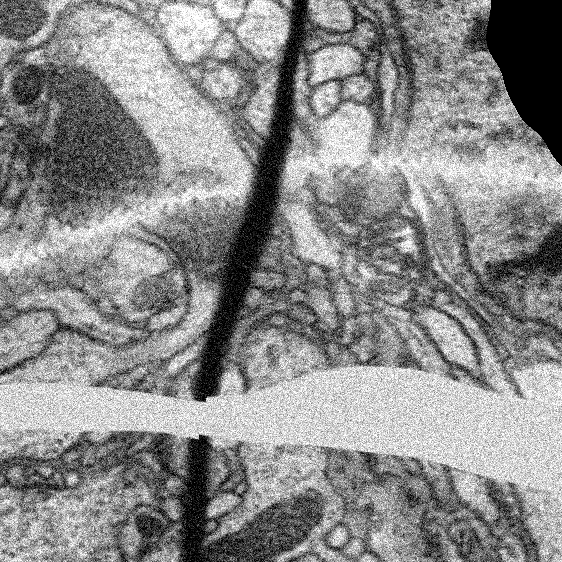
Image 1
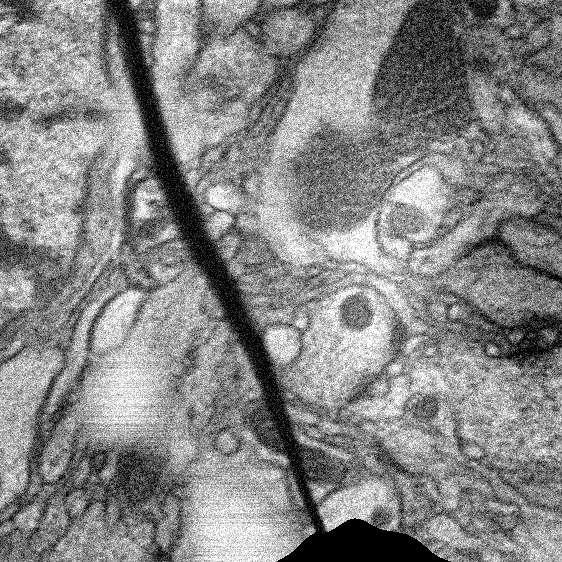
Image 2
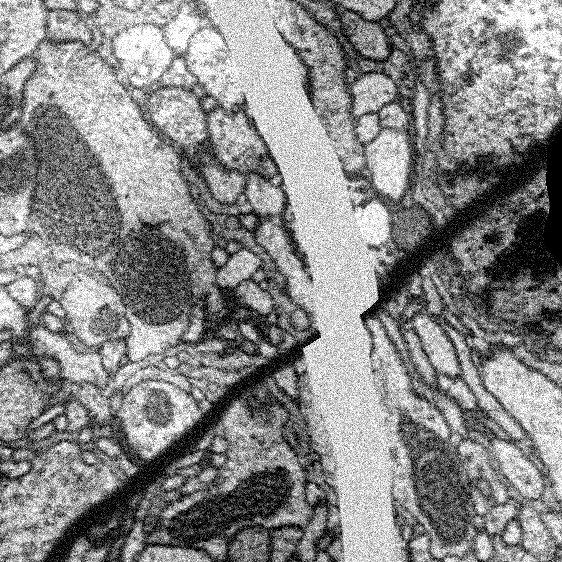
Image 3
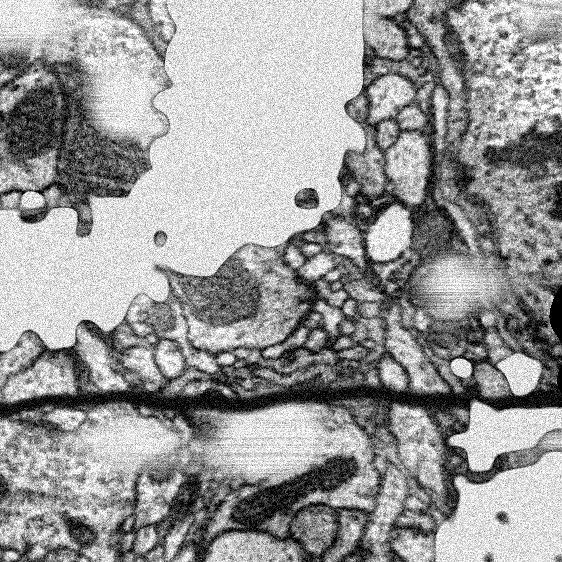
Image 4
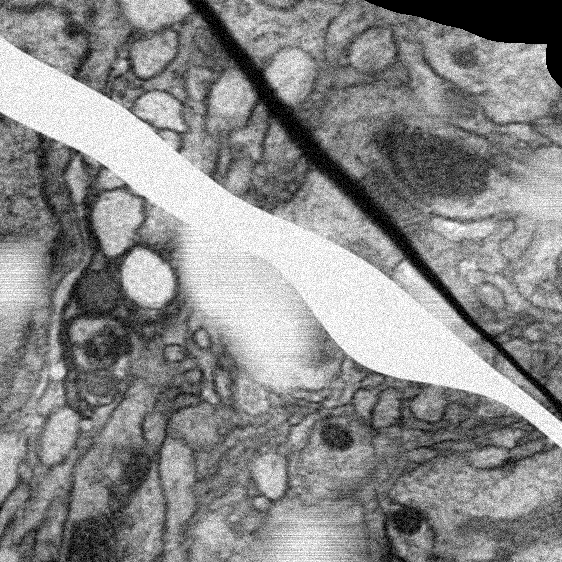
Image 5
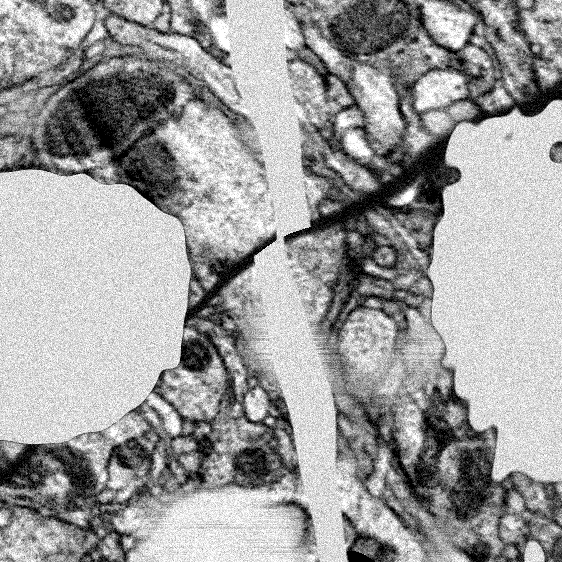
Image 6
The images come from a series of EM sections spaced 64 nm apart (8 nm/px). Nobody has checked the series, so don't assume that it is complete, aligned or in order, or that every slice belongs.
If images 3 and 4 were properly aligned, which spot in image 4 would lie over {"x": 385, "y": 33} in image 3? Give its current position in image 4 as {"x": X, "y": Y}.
{"x": 404, "y": 34}

